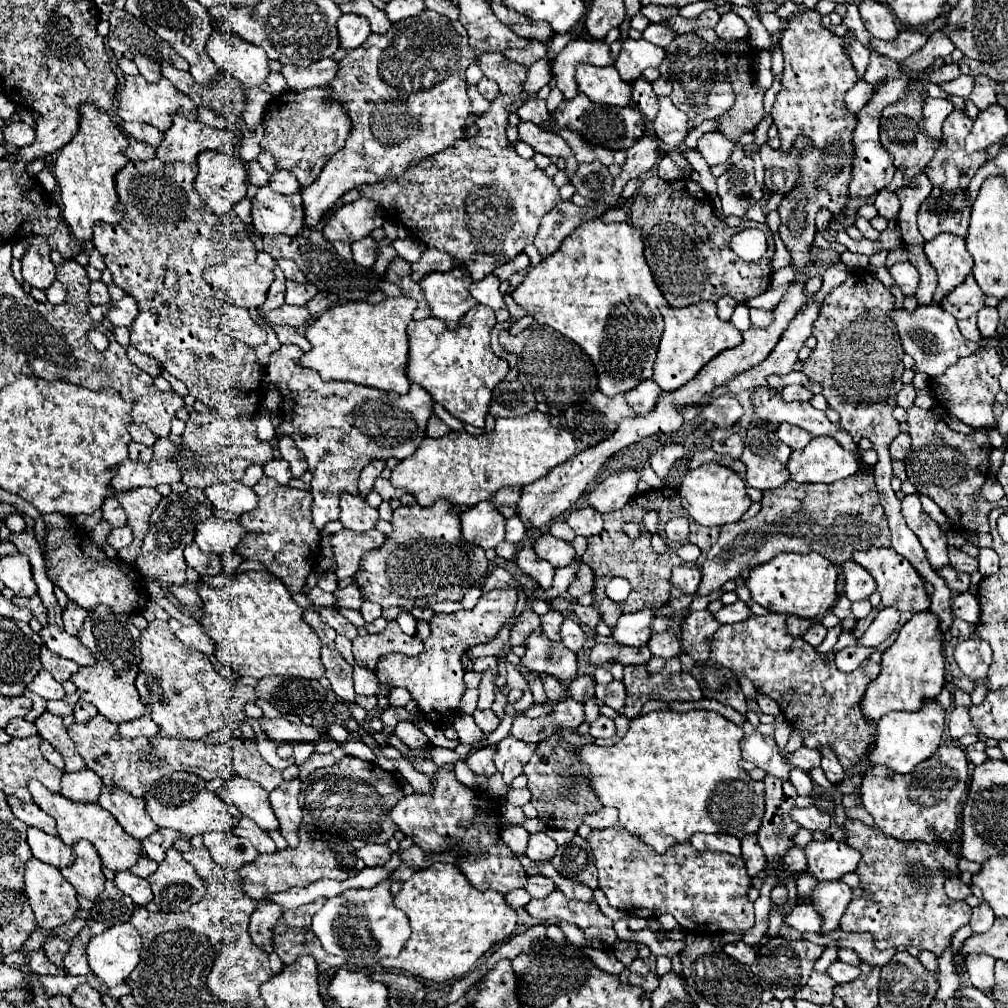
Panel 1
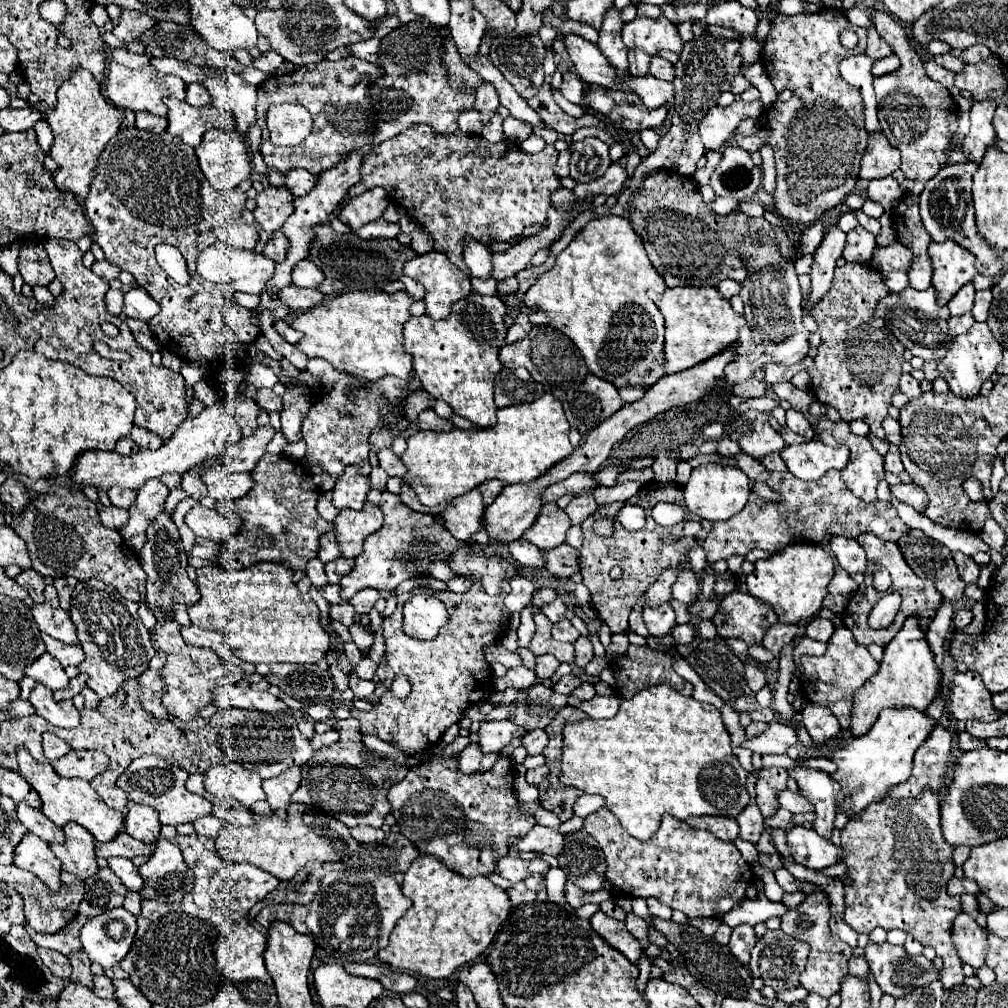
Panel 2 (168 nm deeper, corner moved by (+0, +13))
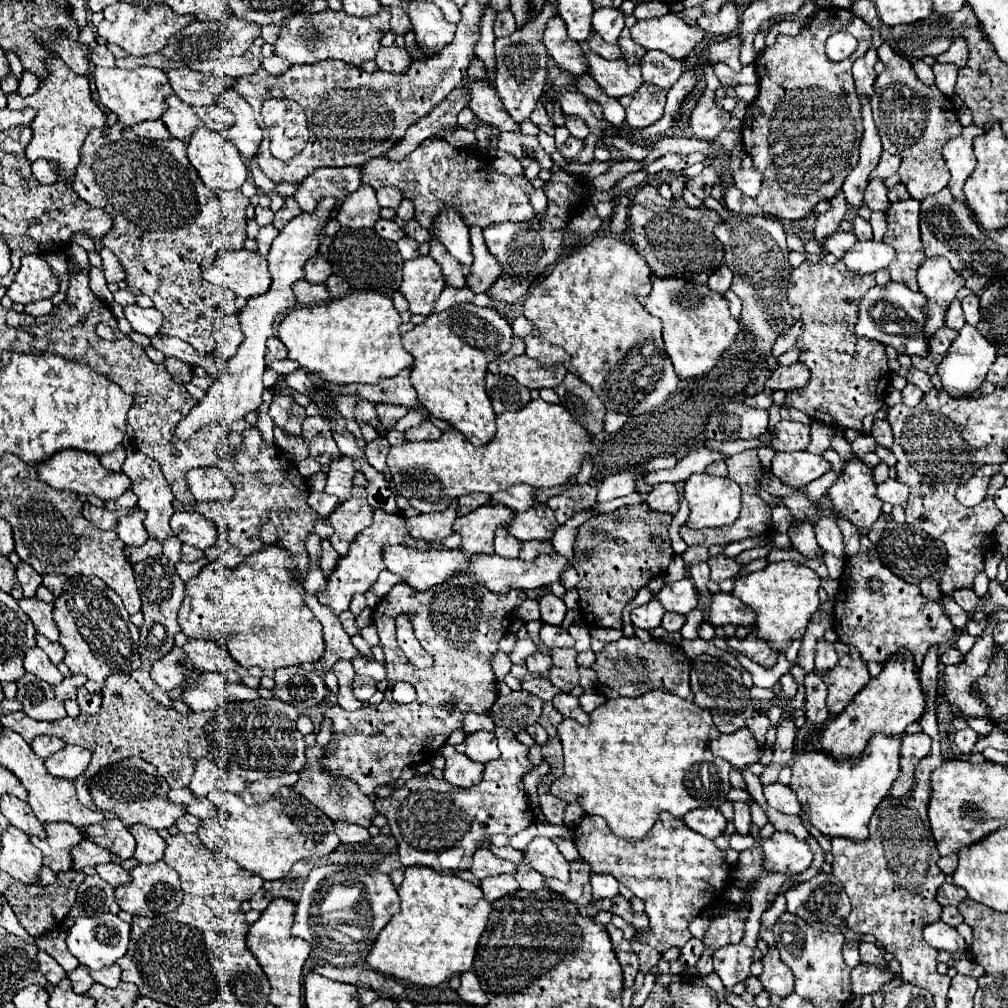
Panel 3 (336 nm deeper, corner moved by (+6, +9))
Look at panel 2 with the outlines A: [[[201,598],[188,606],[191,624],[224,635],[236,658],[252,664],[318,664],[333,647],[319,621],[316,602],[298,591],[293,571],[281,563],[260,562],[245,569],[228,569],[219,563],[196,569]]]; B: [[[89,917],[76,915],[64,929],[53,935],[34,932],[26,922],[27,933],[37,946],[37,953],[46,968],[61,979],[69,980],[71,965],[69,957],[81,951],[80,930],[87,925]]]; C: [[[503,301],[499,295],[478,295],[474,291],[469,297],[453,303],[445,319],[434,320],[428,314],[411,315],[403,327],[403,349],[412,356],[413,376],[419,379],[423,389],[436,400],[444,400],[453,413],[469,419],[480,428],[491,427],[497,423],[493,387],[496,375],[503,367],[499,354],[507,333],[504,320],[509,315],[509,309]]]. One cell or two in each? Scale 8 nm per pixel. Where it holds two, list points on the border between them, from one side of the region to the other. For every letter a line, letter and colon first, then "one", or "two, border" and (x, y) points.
A: one
B: two, border (37, 948), (51, 948), (68, 957)
C: one

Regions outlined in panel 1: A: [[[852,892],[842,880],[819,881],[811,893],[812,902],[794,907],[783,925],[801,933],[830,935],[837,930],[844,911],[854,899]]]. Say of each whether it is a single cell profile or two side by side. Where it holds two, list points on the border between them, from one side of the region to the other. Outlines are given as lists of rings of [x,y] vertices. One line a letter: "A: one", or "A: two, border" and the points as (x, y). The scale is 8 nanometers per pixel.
A: two, border (811, 903), (812, 908), (820, 916), (819, 932)

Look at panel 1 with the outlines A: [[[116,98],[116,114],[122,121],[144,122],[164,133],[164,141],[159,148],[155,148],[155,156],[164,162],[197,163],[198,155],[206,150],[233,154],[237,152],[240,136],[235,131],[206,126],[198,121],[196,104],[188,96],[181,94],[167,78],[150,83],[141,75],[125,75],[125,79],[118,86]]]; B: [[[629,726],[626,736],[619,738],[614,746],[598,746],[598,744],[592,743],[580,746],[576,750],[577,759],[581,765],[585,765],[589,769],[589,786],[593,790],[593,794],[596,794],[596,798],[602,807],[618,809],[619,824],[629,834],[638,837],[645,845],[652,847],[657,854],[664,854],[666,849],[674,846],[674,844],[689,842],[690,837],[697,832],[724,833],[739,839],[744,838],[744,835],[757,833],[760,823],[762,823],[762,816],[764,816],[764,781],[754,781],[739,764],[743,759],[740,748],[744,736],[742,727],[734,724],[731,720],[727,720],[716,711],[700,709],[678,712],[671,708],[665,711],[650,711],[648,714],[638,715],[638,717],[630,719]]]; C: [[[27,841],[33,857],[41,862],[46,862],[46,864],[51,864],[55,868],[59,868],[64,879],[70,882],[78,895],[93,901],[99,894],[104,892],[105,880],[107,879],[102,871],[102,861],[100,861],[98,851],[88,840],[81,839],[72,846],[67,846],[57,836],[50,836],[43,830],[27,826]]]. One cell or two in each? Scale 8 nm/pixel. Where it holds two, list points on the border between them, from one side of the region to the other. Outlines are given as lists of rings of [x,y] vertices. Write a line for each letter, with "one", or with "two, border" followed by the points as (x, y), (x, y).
A: two, border (196, 119), (189, 119), (174, 113), (171, 116), (169, 127), (163, 132)
B: one
C: two, border (71, 846), (74, 855), (71, 862), (59, 868)

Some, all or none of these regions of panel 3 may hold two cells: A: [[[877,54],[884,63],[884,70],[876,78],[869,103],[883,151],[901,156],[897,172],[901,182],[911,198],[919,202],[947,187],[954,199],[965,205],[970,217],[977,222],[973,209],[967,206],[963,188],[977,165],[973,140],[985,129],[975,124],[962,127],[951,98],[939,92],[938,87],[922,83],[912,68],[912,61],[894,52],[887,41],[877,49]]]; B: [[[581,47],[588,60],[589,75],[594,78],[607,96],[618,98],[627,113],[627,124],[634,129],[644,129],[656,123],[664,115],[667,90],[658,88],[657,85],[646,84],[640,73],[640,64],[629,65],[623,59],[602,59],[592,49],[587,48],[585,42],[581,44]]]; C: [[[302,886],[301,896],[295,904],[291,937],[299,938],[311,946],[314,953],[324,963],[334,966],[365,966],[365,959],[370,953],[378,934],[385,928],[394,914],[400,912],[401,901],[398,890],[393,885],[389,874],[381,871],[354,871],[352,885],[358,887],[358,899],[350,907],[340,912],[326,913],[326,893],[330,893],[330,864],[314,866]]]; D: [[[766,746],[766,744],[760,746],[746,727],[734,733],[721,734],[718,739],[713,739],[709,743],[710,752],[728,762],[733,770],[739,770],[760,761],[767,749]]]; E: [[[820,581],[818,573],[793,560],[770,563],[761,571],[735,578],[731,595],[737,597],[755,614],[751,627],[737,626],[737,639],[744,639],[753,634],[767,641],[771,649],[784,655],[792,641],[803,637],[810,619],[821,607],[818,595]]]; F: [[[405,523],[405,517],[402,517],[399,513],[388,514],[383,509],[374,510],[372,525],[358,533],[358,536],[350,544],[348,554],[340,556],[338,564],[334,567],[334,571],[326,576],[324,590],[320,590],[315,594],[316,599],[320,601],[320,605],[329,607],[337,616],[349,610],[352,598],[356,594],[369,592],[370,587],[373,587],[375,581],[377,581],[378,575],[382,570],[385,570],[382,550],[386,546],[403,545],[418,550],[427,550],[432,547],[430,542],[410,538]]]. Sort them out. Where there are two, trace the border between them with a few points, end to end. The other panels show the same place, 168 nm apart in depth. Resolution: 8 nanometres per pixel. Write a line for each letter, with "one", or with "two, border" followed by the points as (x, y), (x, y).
A: two, border (963, 127), (961, 132), (950, 138), (941, 149), (950, 176), (946, 186)
B: two, border (644, 83), (633, 92), (618, 98)
C: one
D: one
E: one
F: one

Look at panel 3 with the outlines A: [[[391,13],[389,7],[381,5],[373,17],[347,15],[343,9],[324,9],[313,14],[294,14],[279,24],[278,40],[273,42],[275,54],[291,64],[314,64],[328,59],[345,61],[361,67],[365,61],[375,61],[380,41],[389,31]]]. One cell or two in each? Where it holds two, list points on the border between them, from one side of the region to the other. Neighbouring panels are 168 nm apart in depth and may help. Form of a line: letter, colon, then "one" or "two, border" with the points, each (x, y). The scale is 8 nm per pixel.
A: one

